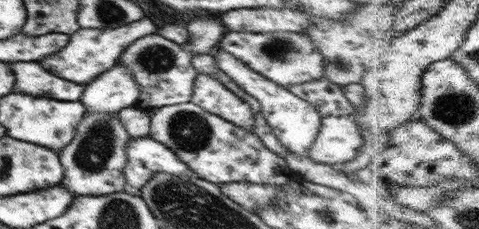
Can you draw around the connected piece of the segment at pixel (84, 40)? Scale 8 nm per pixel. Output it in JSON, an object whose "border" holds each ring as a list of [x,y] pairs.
{"border":[[[149,18],[128,23],[119,27],[119,29],[78,29],[77,33],[71,35],[71,39],[69,39],[69,43],[67,43],[67,47],[63,51],[59,51],[55,55],[47,55],[39,63],[49,73],[53,73],[53,75],[57,75],[61,79],[79,85],[86,85],[117,64],[117,59],[127,46],[130,46],[140,37],[156,33],[156,29],[157,27]]]}

